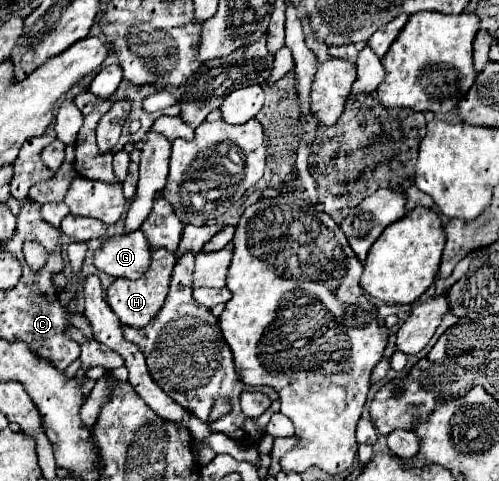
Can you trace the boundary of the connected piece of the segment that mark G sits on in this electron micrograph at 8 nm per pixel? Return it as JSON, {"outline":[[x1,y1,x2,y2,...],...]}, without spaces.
{"outline":[[136,230,102,242,94,252,94,266,114,278,138,280,148,270,150,254,146,236]]}

